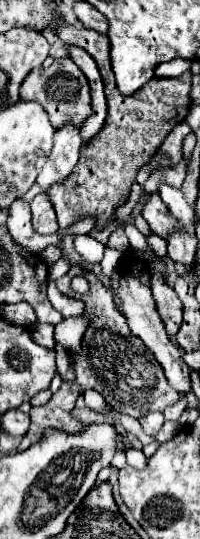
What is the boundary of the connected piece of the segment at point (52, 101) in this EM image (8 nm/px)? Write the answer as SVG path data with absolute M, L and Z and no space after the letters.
M68 57L56 59L50 69L42 69L42 67L34 69L20 87L20 99L40 101L40 105L44 105L46 113L50 115L54 129L60 129L60 125L64 125L64 121L74 121L76 125L82 125L90 111L88 81L86 81L84 73L80 73L80 69L76 69L74 61L68 61Z

